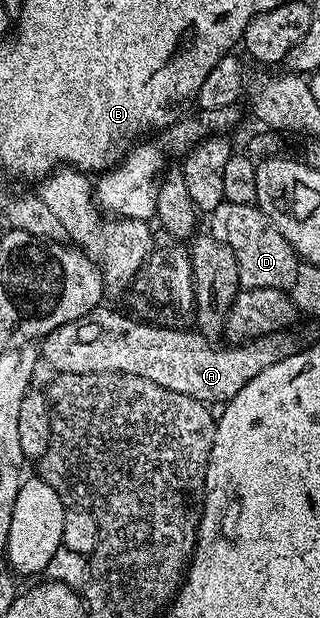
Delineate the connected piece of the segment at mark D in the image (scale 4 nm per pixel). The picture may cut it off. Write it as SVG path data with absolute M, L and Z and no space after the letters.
M222 202L216 210L210 211L211 226L209 232L221 244L225 244L237 256L240 287L273 288L284 292L290 291L297 280L301 259L295 249L285 240L282 232L274 226L258 205L233 204Z

